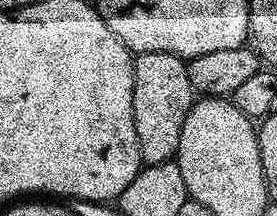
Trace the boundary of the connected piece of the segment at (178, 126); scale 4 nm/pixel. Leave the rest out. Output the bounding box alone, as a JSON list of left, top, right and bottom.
[134,53,194,164]

